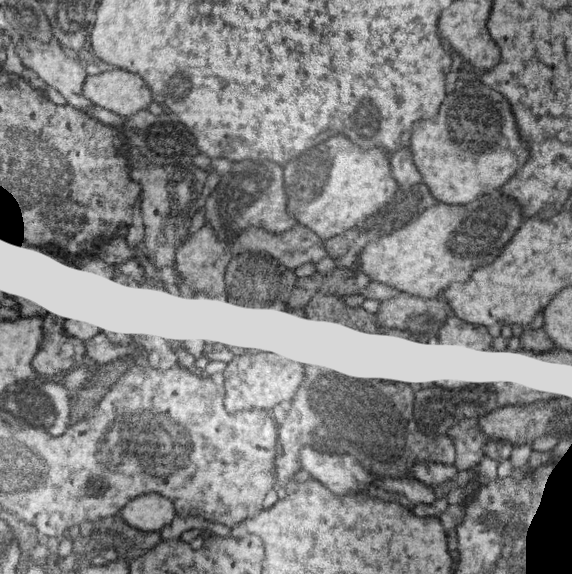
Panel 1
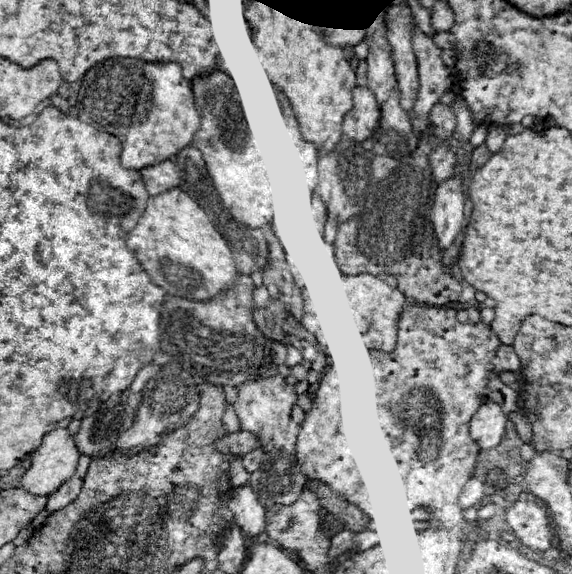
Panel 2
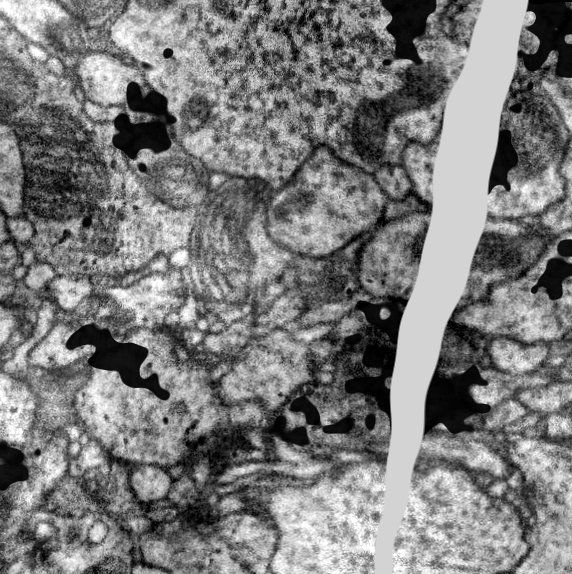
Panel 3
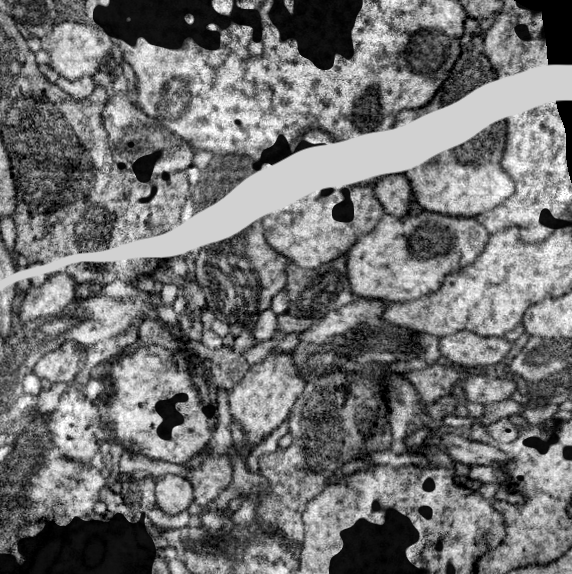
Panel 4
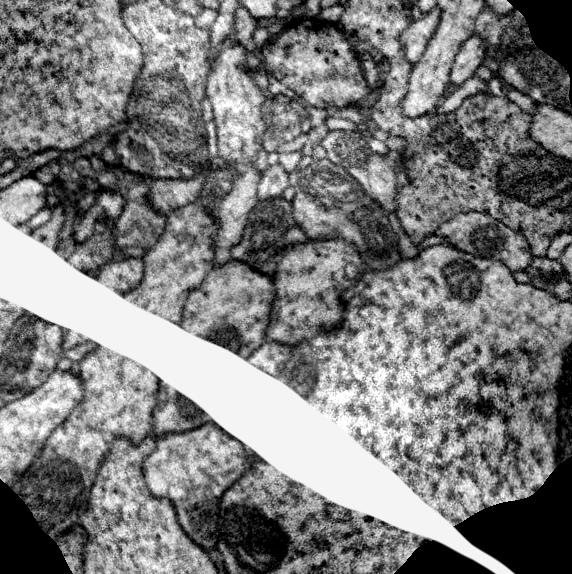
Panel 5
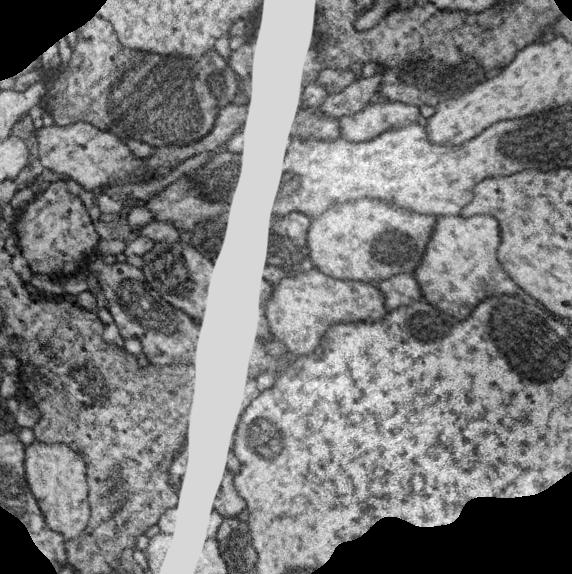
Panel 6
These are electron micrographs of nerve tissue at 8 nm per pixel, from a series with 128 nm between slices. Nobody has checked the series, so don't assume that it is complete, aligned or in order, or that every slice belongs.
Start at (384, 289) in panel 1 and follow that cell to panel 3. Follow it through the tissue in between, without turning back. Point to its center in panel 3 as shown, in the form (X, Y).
(333, 311)

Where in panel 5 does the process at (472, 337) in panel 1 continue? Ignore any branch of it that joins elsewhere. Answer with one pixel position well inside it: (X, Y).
(111, 280)

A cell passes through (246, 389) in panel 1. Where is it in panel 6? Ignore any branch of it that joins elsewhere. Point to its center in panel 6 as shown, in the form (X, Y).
(97, 158)

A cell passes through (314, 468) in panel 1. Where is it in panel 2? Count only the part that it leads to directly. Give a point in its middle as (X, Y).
(447, 214)

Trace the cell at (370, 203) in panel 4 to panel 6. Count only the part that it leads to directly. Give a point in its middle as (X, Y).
(299, 309)

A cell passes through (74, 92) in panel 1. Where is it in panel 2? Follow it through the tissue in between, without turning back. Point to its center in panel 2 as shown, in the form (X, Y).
(9, 511)

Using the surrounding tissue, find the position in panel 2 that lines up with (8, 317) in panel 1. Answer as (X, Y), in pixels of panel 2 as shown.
(228, 561)

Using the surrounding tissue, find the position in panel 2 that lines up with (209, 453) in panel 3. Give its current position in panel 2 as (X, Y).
(464, 373)

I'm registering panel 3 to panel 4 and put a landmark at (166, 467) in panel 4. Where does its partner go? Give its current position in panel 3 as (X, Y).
(138, 461)

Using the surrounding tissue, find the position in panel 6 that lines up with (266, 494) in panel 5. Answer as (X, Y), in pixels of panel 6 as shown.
(482, 348)

